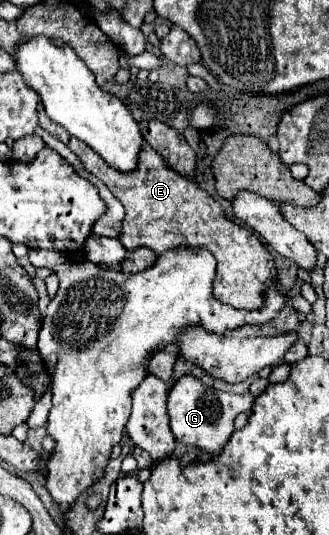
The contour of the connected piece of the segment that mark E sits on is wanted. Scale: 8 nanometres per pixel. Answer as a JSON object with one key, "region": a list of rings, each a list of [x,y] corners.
{"region":[[[67,132],[59,136],[83,162],[83,166],[97,176],[113,196],[125,206],[123,232],[119,242],[127,250],[137,250],[141,246],[153,250],[155,254],[163,254],[173,248],[195,248],[195,250],[211,250],[217,260],[217,274],[213,280],[213,296],[223,304],[229,304],[239,310],[259,310],[263,308],[263,292],[275,284],[277,268],[271,252],[263,246],[261,238],[245,226],[229,220],[221,206],[195,182],[185,176],[179,176],[159,154],[151,148],[141,152],[139,168],[135,172],[123,174],[105,164],[101,156],[97,156],[89,146],[81,140],[71,138]]]}

